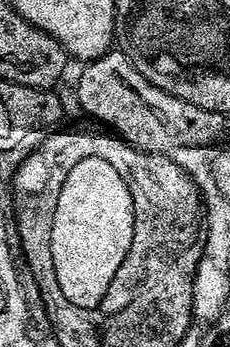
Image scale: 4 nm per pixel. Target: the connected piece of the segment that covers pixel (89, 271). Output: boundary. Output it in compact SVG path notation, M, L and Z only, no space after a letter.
M85 157L68 171L52 222L52 263L56 283L60 283L68 303L99 308L112 277L132 247L133 226L132 195L116 167L104 159Z

